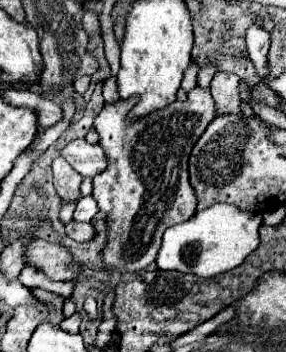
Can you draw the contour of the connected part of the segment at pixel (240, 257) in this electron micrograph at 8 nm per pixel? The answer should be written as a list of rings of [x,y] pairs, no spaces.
[[[211,205],[185,223],[173,225],[163,235],[163,245],[157,255],[157,267],[163,271],[193,273],[197,277],[215,277],[231,271],[245,261],[245,257],[259,245],[261,213],[239,211],[235,205]]]

